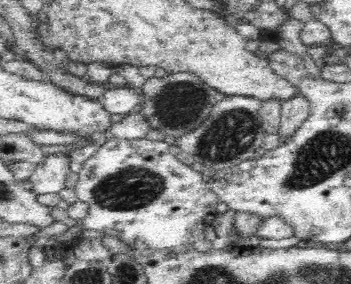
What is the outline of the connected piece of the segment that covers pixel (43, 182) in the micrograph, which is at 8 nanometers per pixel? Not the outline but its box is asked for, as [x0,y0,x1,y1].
[28,154,69,196]

